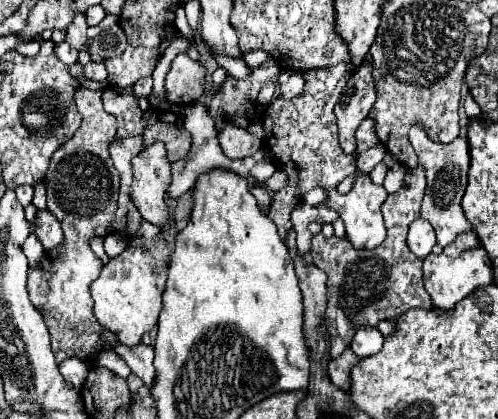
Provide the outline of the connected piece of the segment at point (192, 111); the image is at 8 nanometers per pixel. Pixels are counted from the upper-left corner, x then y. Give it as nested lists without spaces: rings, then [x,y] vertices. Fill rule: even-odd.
[[[198,101],[184,107],[184,127],[192,133],[192,149],[190,149],[190,153],[188,153],[184,159],[180,159],[180,161],[176,161],[176,163],[172,165],[172,183],[170,183],[170,187],[168,187],[168,195],[170,195],[170,197],[180,197],[182,193],[194,189],[198,177],[204,175],[204,173],[208,173],[208,171],[212,171],[212,169],[226,169],[226,171],[232,171],[232,173],[236,173],[236,175],[248,177],[248,173],[250,173],[250,169],[252,169],[252,165],[254,165],[256,161],[274,161],[272,155],[270,155],[270,149],[268,149],[266,145],[262,145],[262,147],[258,149],[258,153],[252,155],[252,157],[244,157],[244,159],[236,159],[236,161],[228,159],[228,157],[222,153],[220,145],[218,145],[218,133],[216,133],[216,129],[214,129],[212,117],[208,115],[208,107],[202,105],[202,103],[198,103]]]

